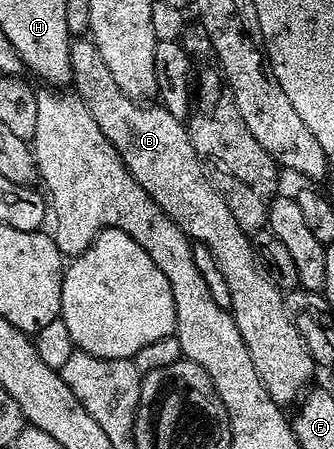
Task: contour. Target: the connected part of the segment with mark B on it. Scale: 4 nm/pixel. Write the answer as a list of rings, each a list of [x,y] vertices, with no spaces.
[[[91,39],[72,41],[72,85],[76,96],[82,99],[84,108],[90,111],[90,115],[94,115],[94,123],[102,127],[102,135],[106,135],[108,142],[118,151],[128,173],[134,175],[134,179],[150,195],[150,199],[154,199],[154,203],[158,203],[158,207],[162,207],[162,211],[166,211],[166,215],[170,215],[170,219],[180,225],[181,231],[189,239],[195,244],[205,245],[210,255],[218,259],[218,268],[222,270],[222,276],[230,287],[230,312],[234,323],[238,323],[238,331],[242,331],[242,343],[246,343],[246,351],[250,351],[250,363],[254,363],[254,371],[258,371],[270,399],[274,399],[276,405],[295,406],[313,384],[312,376],[318,372],[317,363],[286,311],[285,294],[270,279],[270,275],[266,275],[262,263],[258,263],[251,236],[242,227],[238,227],[238,219],[230,215],[226,199],[222,199],[212,178],[208,176],[203,161],[194,151],[185,122],[170,115],[170,111],[166,111],[159,103],[141,103],[125,95],[118,83],[114,83],[110,67],[106,67],[98,47]]]

